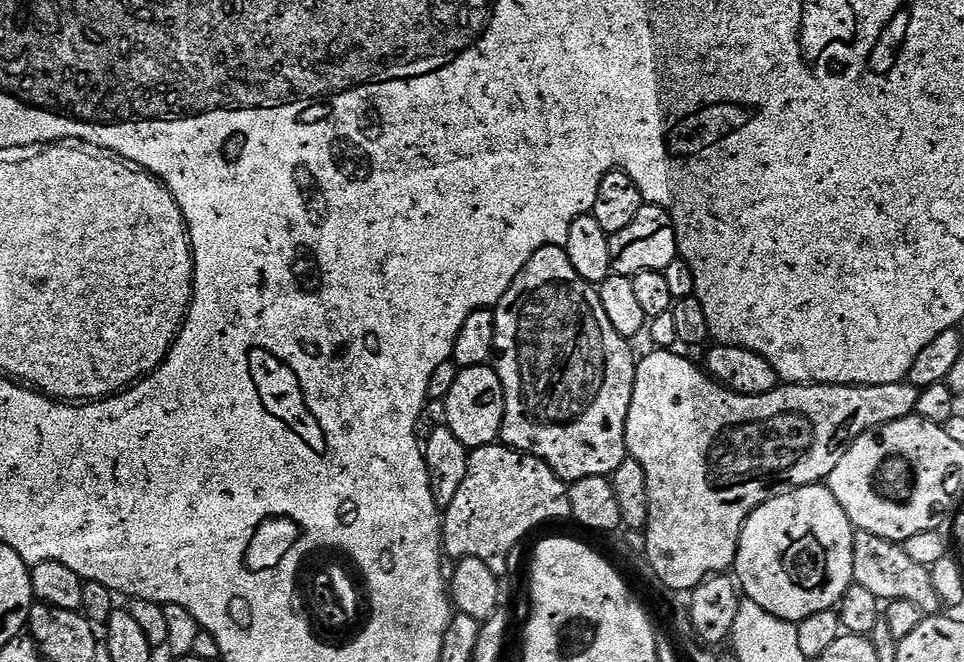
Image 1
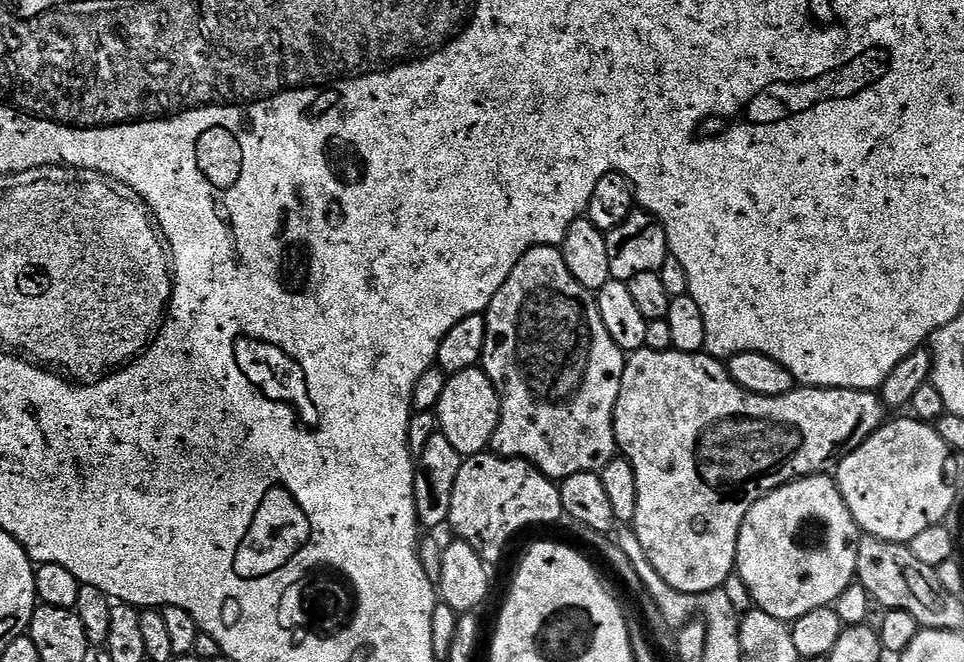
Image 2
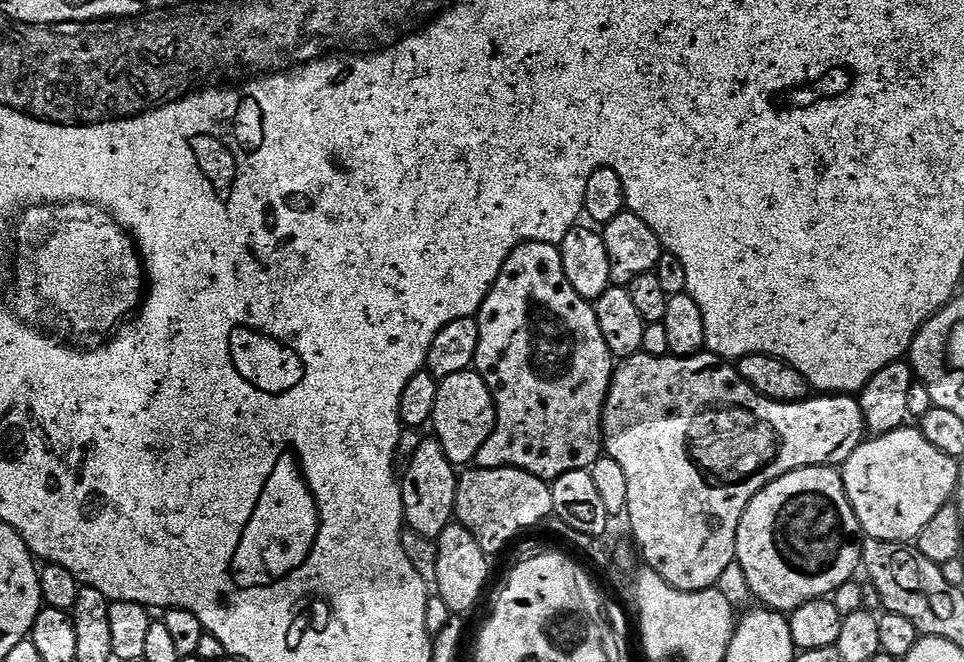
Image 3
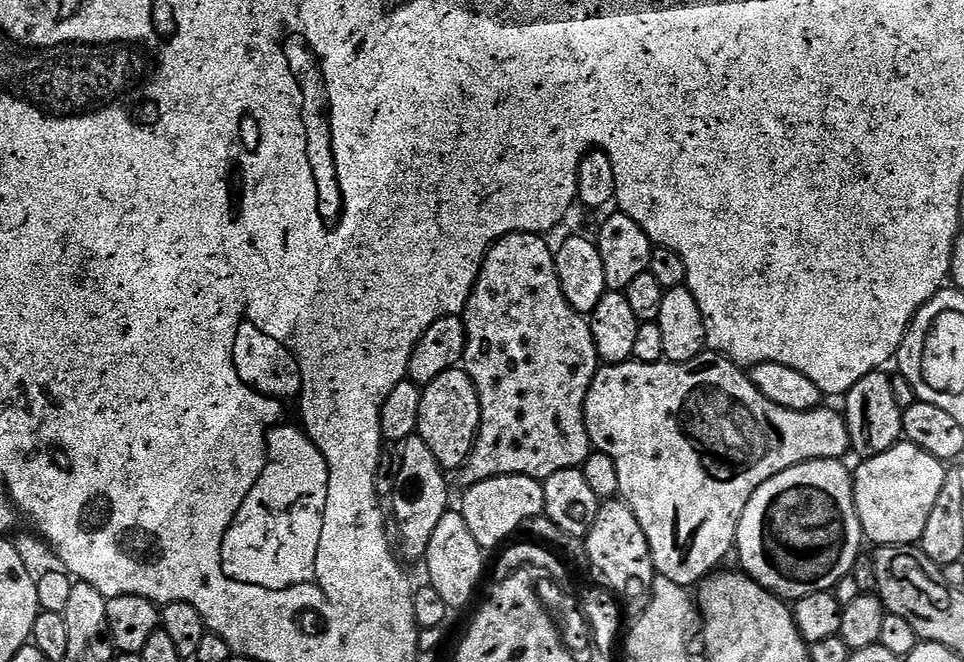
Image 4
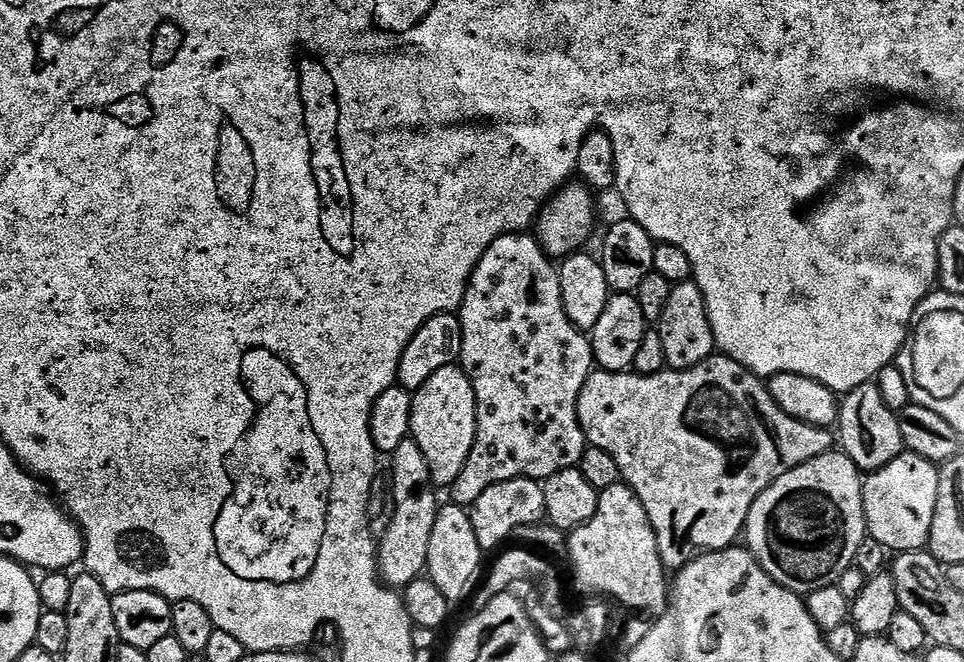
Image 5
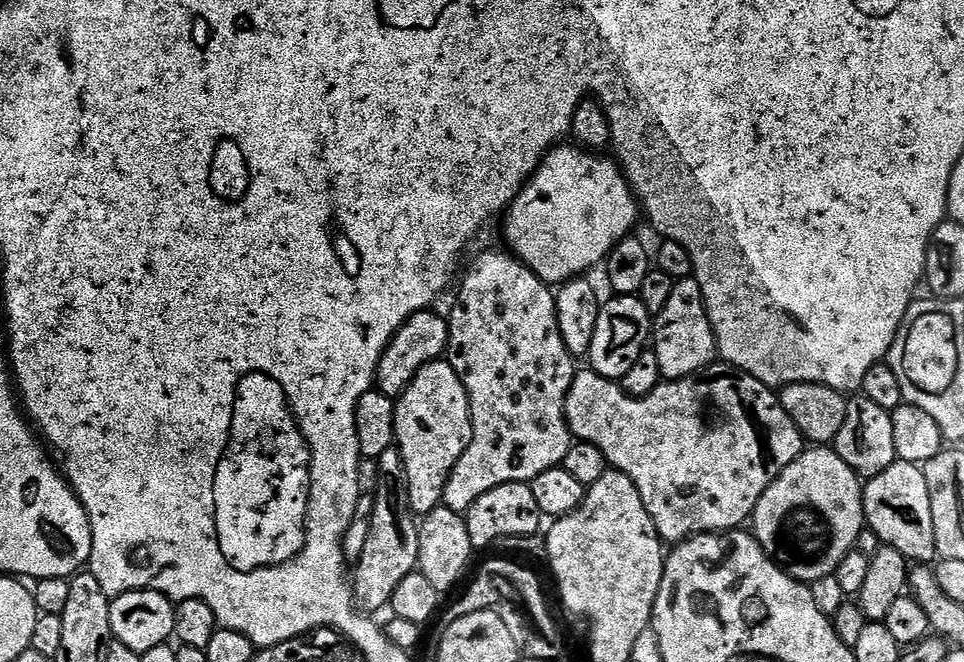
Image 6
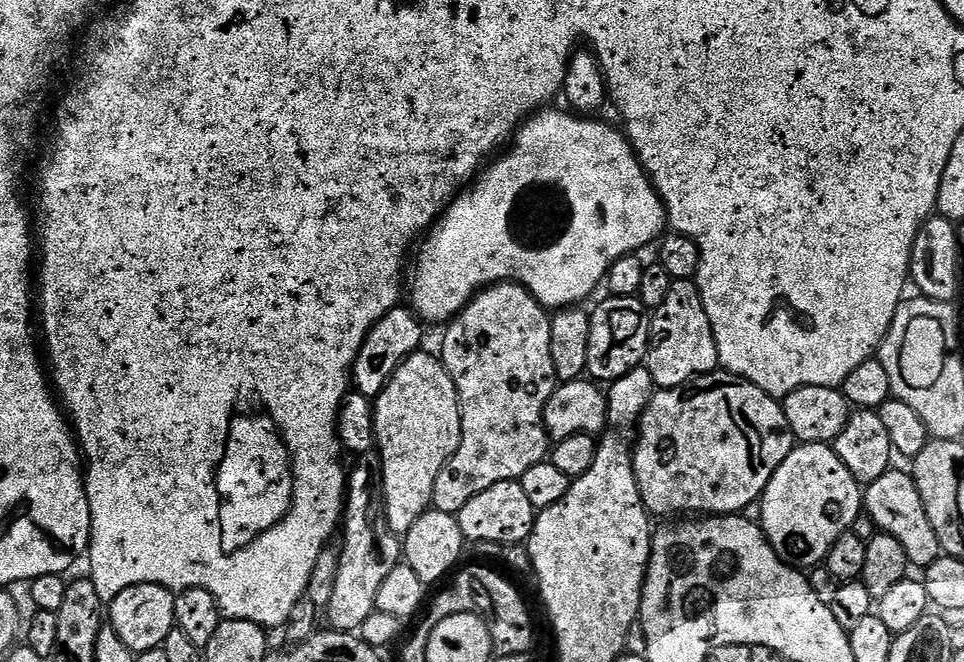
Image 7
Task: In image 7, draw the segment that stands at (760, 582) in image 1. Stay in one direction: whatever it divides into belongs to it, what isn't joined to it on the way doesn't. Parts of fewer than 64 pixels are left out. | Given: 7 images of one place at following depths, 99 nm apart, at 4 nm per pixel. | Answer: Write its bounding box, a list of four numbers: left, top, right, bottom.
[759,444,862,570]

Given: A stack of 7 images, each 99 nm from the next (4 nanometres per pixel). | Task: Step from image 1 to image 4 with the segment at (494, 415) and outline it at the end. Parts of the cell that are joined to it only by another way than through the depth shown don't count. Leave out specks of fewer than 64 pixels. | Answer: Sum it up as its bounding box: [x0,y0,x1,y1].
[416,366,480,469]

